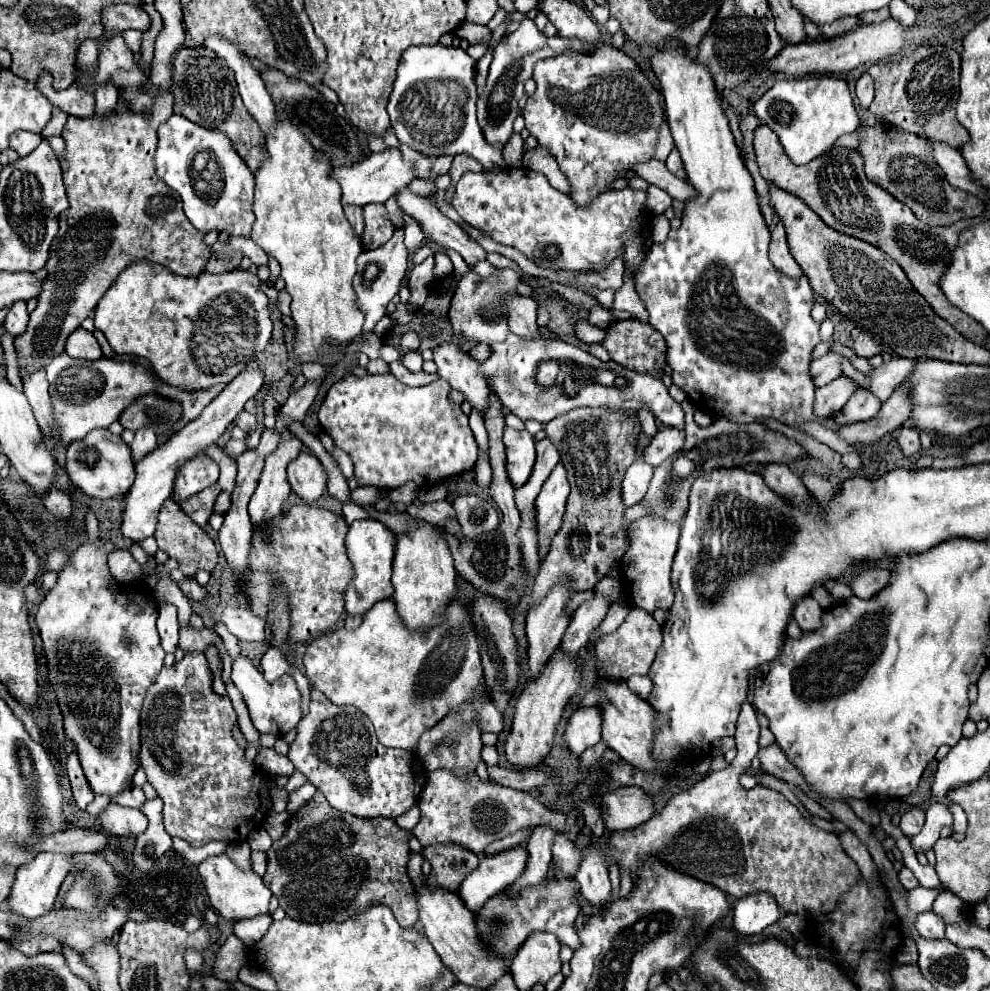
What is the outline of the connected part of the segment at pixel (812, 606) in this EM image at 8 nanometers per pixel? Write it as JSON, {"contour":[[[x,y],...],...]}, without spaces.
{"contour":[[[811,596],[801,598],[795,606],[795,612],[793,612],[793,618],[797,620],[801,630],[805,630],[805,632],[817,630],[821,624],[821,616],[823,616],[823,608]]]}

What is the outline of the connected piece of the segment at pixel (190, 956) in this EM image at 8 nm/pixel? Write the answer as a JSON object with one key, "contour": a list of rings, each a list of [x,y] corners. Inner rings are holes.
{"contour":[[[185,950],[185,964],[189,970],[195,970],[195,972],[201,972],[201,966],[203,966],[203,956],[197,952],[197,950]]]}

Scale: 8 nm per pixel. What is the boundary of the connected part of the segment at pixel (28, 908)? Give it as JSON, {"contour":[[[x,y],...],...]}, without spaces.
{"contour":[[[43,852],[37,854],[33,862],[17,868],[15,872],[15,882],[11,886],[11,894],[7,898],[7,908],[15,914],[25,916],[27,920],[35,920],[39,916],[45,916],[53,910],[53,902],[57,898],[59,886],[63,884],[67,870],[71,866],[71,854],[53,854],[53,852]]]}

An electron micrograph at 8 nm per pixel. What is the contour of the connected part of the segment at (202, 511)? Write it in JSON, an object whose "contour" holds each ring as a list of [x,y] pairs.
{"contour":[[[219,484],[209,486],[209,488],[205,488],[205,490],[201,490],[199,494],[193,494],[193,496],[189,496],[189,498],[181,500],[179,506],[181,506],[181,510],[187,512],[201,528],[205,528],[209,516],[213,514],[213,504],[215,504],[219,492],[221,492]]]}

